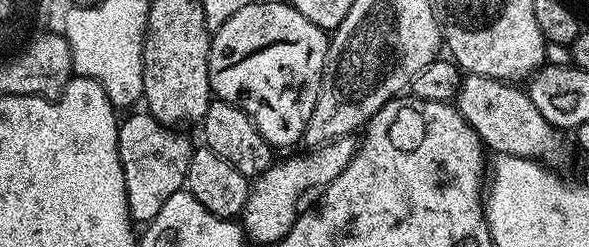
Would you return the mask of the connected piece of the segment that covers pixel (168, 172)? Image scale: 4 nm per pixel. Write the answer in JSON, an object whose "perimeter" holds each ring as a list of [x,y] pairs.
{"perimeter":[[[149,112],[134,113],[118,127],[118,154],[126,184],[126,206],[135,222],[149,223],[172,194],[183,188],[186,164],[190,162],[192,144],[173,128],[161,125]]]}

